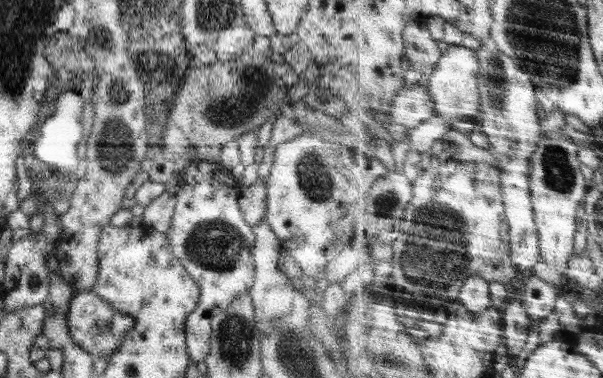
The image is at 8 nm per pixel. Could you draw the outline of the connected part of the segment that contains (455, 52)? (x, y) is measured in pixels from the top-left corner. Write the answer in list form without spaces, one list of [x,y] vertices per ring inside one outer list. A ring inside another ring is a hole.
[[[462,45],[450,46],[429,79],[430,89],[437,102],[435,115],[451,122],[475,119],[477,113],[481,112],[481,91],[479,90],[481,82],[477,80],[479,71],[479,57],[475,50]]]

